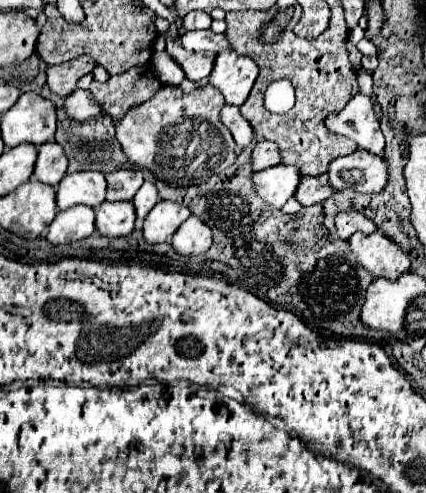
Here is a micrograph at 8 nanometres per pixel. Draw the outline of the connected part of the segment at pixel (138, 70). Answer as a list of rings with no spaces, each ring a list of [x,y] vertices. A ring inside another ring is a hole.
[[[135,66],[123,74],[111,76],[107,84],[95,80],[91,84],[93,98],[101,102],[103,112],[107,112],[115,122],[119,122],[129,108],[149,100],[159,88],[161,82],[149,66]]]

